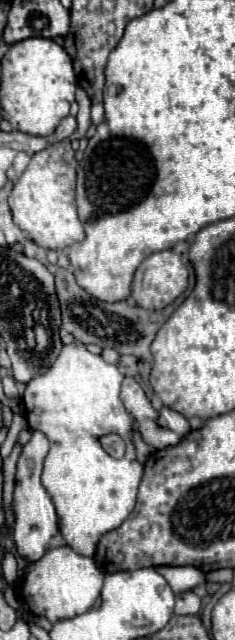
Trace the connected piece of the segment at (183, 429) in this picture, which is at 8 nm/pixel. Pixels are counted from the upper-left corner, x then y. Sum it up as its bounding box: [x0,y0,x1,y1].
[159,407,191,435]

